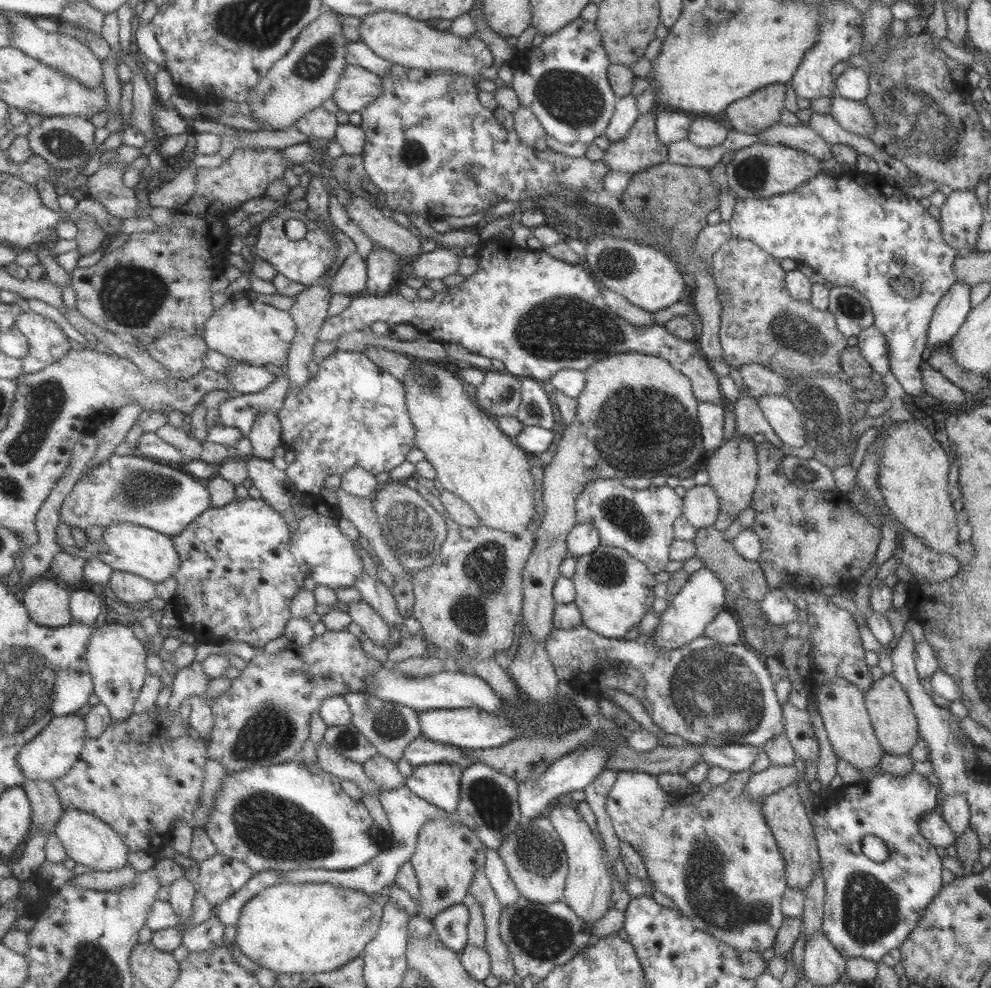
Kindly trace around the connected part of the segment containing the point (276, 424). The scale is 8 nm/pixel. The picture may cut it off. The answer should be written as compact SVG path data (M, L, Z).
M276 412L259 414L247 436L253 445L253 456L271 460L276 455L275 449L284 444L281 423Z

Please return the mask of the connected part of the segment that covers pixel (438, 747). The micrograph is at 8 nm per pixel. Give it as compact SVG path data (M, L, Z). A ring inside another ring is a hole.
M423 736L413 739L411 744L405 747L404 758L413 768L429 763L457 763L464 769L472 762L461 748L435 742Z

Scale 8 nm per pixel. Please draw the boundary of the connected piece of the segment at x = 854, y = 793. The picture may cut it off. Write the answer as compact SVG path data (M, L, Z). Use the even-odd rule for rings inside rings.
M912 771L903 777L879 772L871 779L852 785L842 783L813 806L810 823L820 856L825 891L820 931L844 959L861 956L865 960L881 962L884 954L900 948L924 913L926 904L941 890L941 858L935 853L935 846L919 834L916 825L922 814L935 809L937 792L937 786ZM865 835L876 836L885 842L889 856L884 863L871 862L861 852L861 838Z

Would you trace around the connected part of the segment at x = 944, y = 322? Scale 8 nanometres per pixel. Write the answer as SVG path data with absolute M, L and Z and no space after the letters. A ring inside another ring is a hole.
M955 281L939 299L927 328L927 351L947 344L965 321L969 306L970 286L963 281Z

